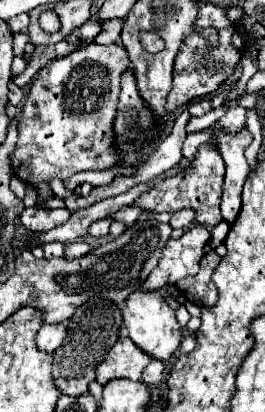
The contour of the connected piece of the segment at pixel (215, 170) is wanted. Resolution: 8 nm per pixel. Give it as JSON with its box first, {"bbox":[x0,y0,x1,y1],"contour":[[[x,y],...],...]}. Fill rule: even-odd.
{"bbox":[132,141,224,227],"contour":[[[214,141],[202,143],[196,157],[190,161],[188,169],[182,169],[174,177],[168,177],[156,185],[152,185],[148,191],[144,191],[132,205],[140,207],[144,211],[152,213],[174,213],[180,209],[194,209],[196,211],[196,223],[204,227],[216,227],[222,221],[220,215],[220,199],[222,199],[222,183],[224,183],[224,159],[216,147]]]}

